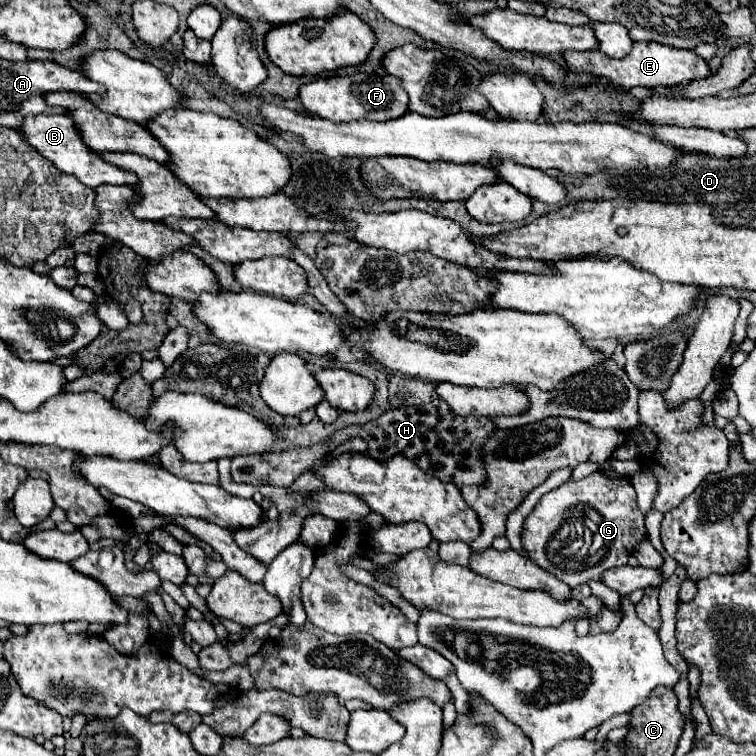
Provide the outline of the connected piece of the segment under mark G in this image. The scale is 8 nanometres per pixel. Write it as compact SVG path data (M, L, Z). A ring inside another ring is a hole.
M591 473L589 477L585 477L581 481L571 481L571 483L565 483L549 493L545 493L523 523L521 543L523 543L527 557L531 557L533 563L537 563L547 573L555 575L559 581L567 583L571 589L577 589L579 585L583 585L591 579L601 581L603 571L627 563L627 557L633 553L633 549L649 537L643 521L645 521L645 517L637 509L635 489L627 479L615 483L615 481L609 481L607 477L603 477L601 473ZM565 539L569 539L569 543L565 547L561 547L561 541L565 541Z

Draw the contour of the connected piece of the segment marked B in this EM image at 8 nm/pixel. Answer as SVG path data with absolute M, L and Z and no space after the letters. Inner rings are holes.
M27 115L21 125L21 131L27 137L27 141L59 171L75 175L87 187L99 187L103 183L111 183L111 185L135 183L135 175L131 175L131 171L119 171L117 167L111 167L111 163L103 161L99 153L91 151L83 143L83 137L79 137L79 129L75 127L75 121L69 115Z

